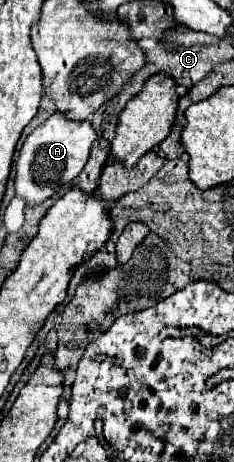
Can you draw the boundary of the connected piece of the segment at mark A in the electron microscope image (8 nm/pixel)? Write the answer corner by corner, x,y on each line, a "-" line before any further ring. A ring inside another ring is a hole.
54,112
44,124
40,124
24,142
16,160
16,194
30,204
44,202
56,190
70,184
84,164
88,162
90,148
96,140
96,132
88,120
68,120
62,112

